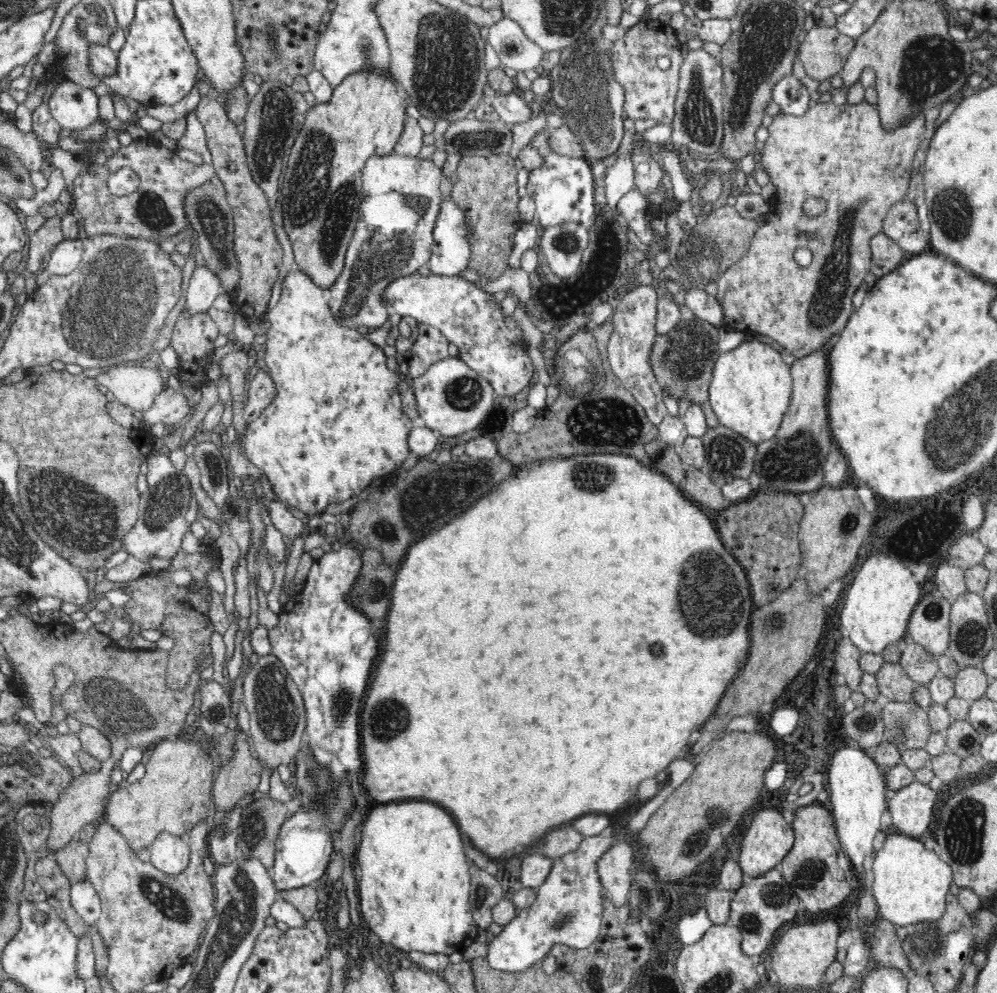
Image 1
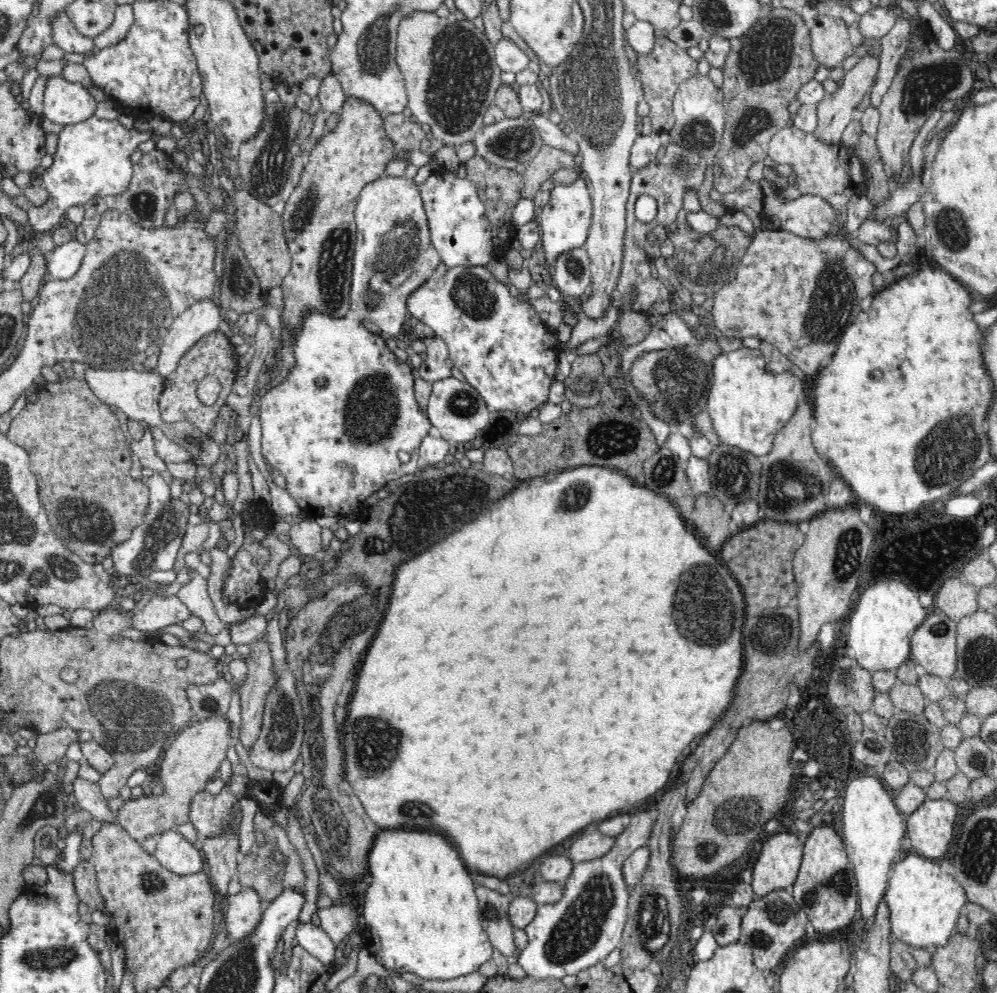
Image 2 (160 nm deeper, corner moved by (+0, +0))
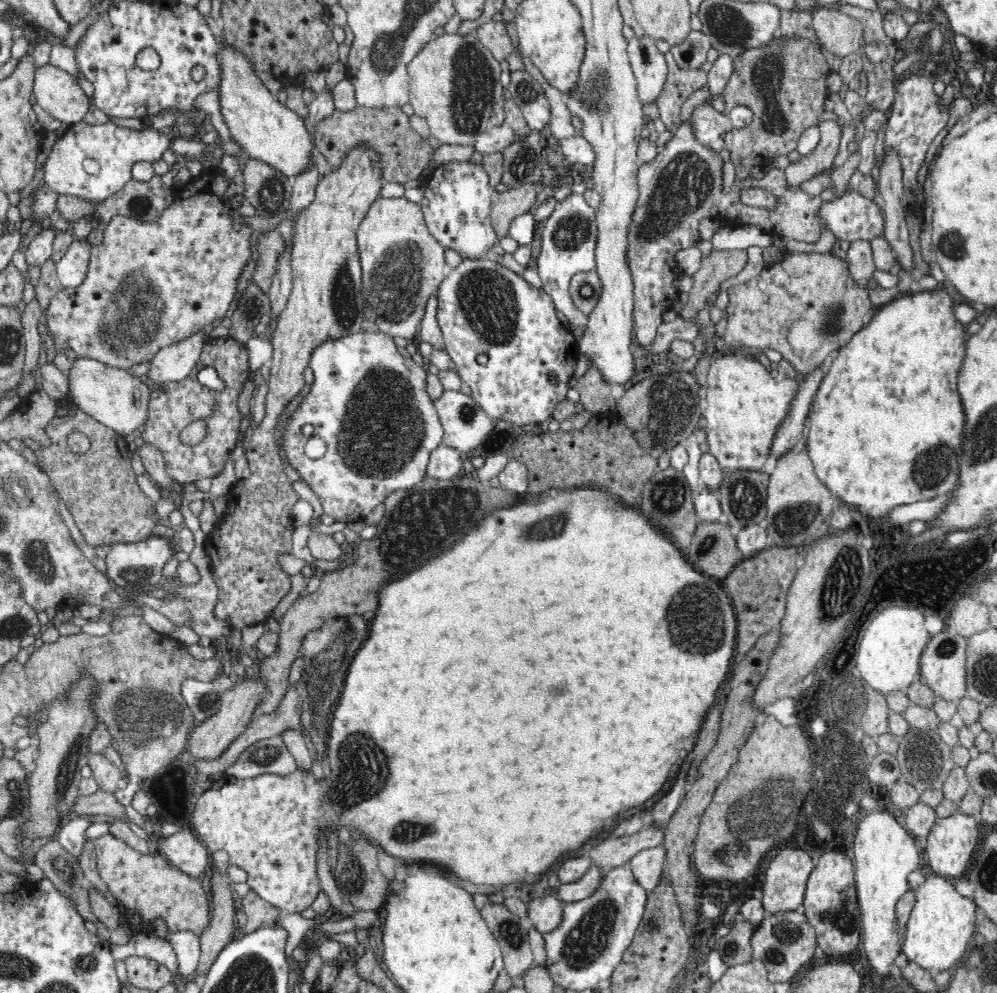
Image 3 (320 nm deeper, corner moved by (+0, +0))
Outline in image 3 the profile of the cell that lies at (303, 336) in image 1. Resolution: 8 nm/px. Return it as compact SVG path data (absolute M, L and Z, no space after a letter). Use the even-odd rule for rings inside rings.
M364 330L354 331L350 335L343 336L343 338L330 339L327 340L327 342L320 343L318 347L312 350L309 364L309 367L314 373L314 383L310 386L306 398L298 404L294 416L286 422L286 430L284 430L284 434L282 434L282 448L284 448L286 456L288 456L290 466L294 466L294 468L300 472L300 476L302 476L300 480L306 480L306 482L312 486L312 491L318 494L318 498L320 498L320 502L322 502L323 512L343 524L348 522L360 522L366 518L378 504L385 504L385 500L390 494L398 490L409 490L412 486L417 486L420 480L426 479L426 476L428 476L426 466L428 466L428 462L430 462L430 452L436 450L436 446L442 443L443 436L442 424L435 410L434 402L430 400L430 396L428 395L426 383L428 370L426 367L418 366L412 358L404 358L404 356L398 352L393 338L389 335L383 334L380 331L368 332ZM304 426L312 426L312 434L304 434L304 430L302 430ZM317 436L324 440L327 450L322 457L310 459L304 453L304 446L310 438Z

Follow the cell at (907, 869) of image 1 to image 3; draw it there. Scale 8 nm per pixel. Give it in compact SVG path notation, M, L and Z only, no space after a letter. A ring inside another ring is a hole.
M942 875L930 876L926 884L916 890L916 898L918 902L911 907L904 929L904 954L934 975L942 971L952 972L964 963L981 912L971 900L956 892L953 880Z

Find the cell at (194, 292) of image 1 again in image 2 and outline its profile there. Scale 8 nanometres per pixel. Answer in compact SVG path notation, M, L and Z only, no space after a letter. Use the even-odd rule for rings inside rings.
M200 298L188 310L178 314L164 336L163 346L159 348L156 372L167 378L179 366L179 359L187 354L204 335L219 330L223 317L220 307L210 298Z

